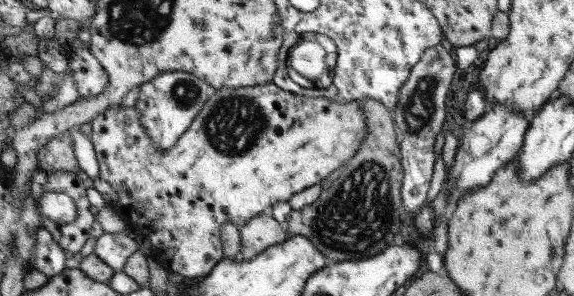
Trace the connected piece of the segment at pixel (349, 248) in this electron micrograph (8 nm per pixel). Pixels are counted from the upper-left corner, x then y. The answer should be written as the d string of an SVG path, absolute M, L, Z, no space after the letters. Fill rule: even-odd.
M363 97L360 101L361 111L366 121L368 133L362 145L348 160L343 169L337 173L337 178L329 183L327 188L322 188L317 199L311 204L304 205L299 210L291 210L287 216L285 233L288 236L298 234L306 238L327 260L360 261L385 249L393 240L393 236L399 232L400 214L403 212L400 199L400 184L402 181L402 166L400 165L400 145L395 140L395 131L391 123L389 112L380 102L369 97Z

